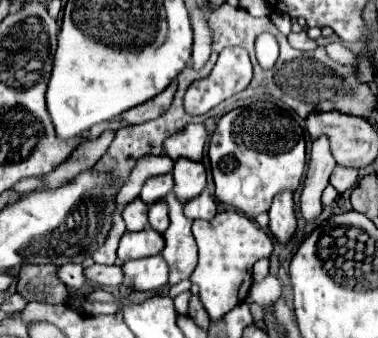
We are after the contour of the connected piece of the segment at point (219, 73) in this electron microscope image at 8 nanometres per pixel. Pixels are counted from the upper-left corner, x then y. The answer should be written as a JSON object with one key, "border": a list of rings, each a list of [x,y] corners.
{"border":[[[241,47],[225,48],[219,54],[212,73],[190,85],[184,97],[184,107],[192,115],[208,113],[224,99],[244,91],[250,81],[252,63],[248,52]]]}

